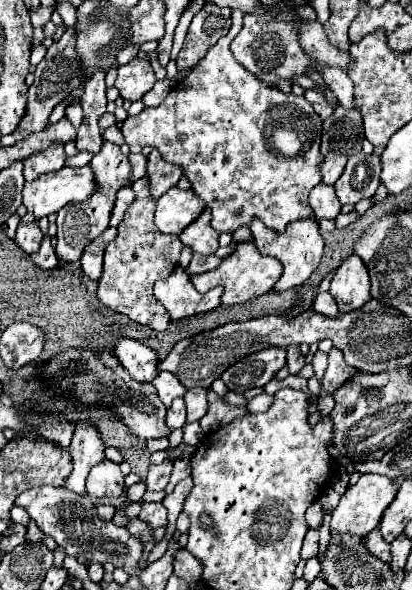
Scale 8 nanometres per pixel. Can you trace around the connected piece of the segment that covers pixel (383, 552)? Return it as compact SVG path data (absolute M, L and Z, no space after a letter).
M379 529L371 531L371 535L365 537L365 547L367 547L373 555L377 555L381 561L387 561L387 563L389 563L389 559L391 559L391 549L389 549L389 543L385 543L385 539L383 539L383 535L381 535Z

